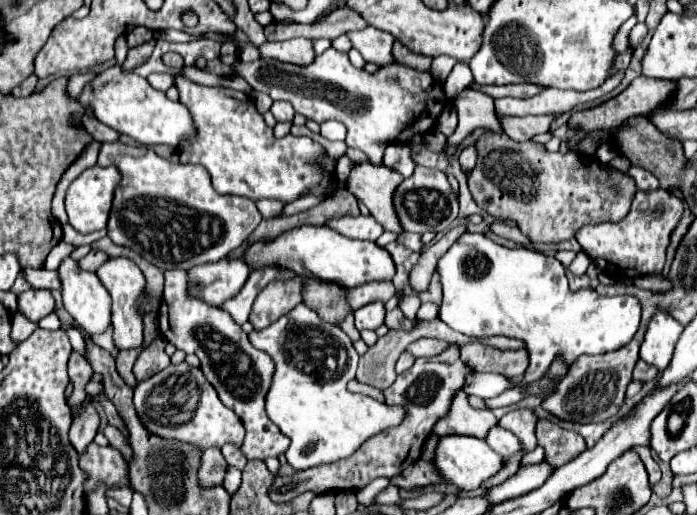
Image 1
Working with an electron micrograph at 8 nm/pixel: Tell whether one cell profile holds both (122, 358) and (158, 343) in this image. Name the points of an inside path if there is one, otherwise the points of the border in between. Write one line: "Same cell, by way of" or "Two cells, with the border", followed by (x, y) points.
Two cells, with the border (139, 383), (134, 376), (133, 367), (141, 349)

